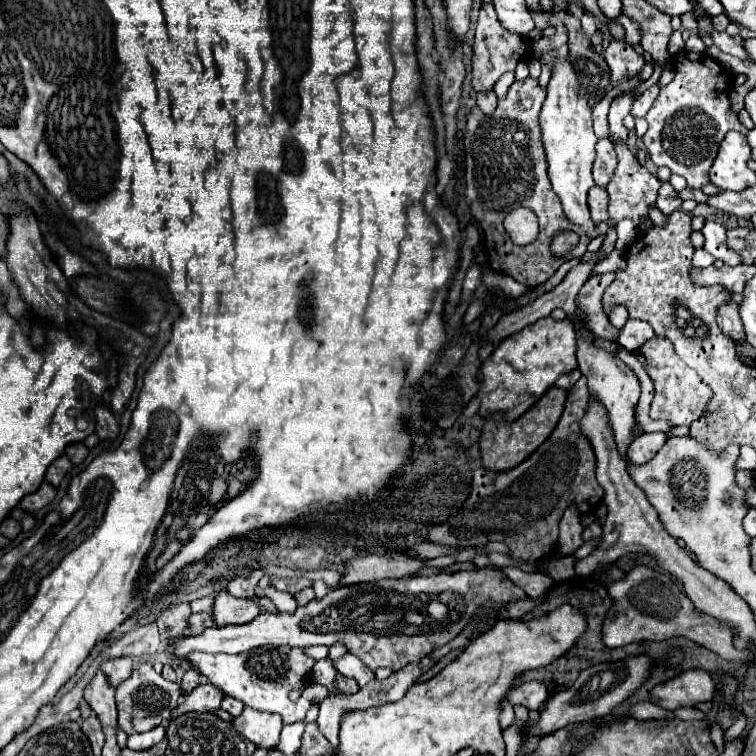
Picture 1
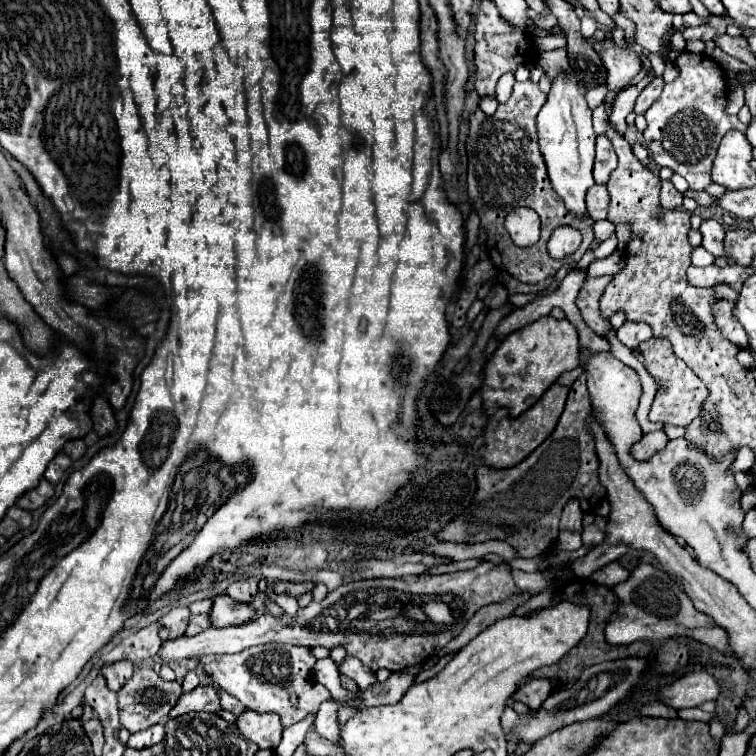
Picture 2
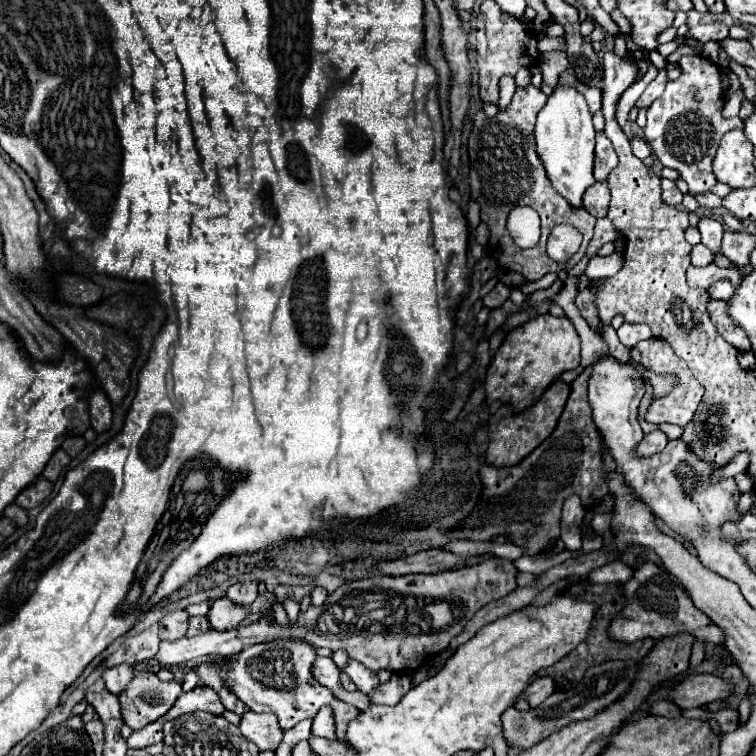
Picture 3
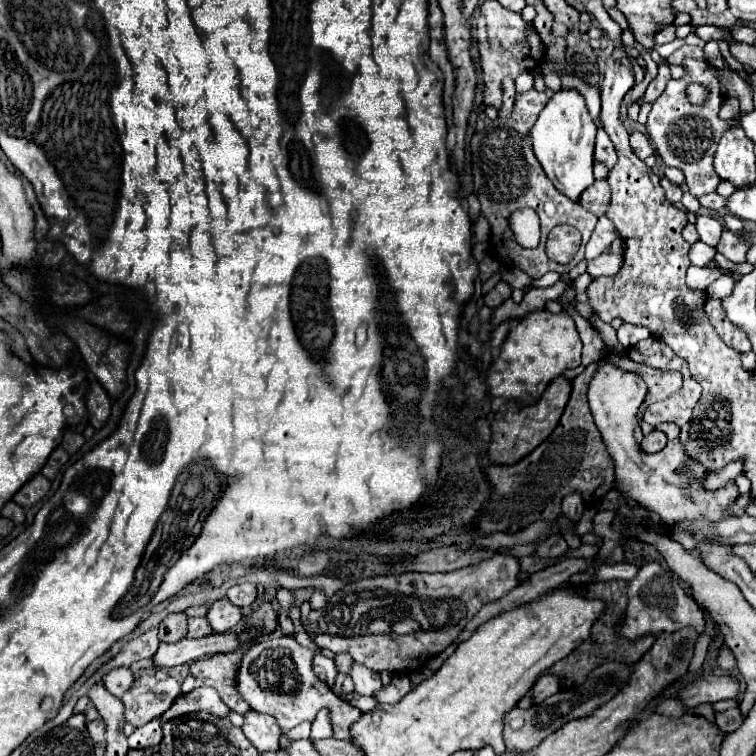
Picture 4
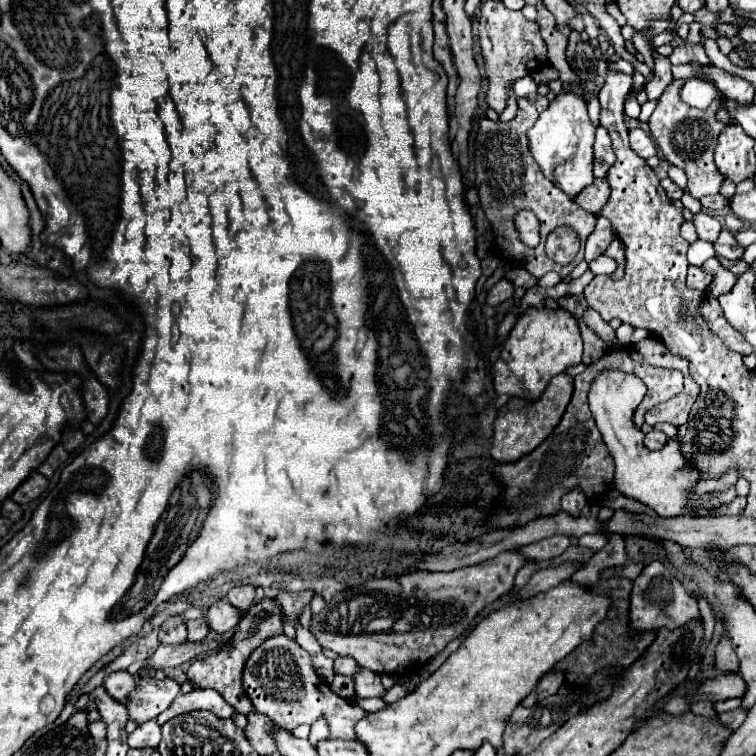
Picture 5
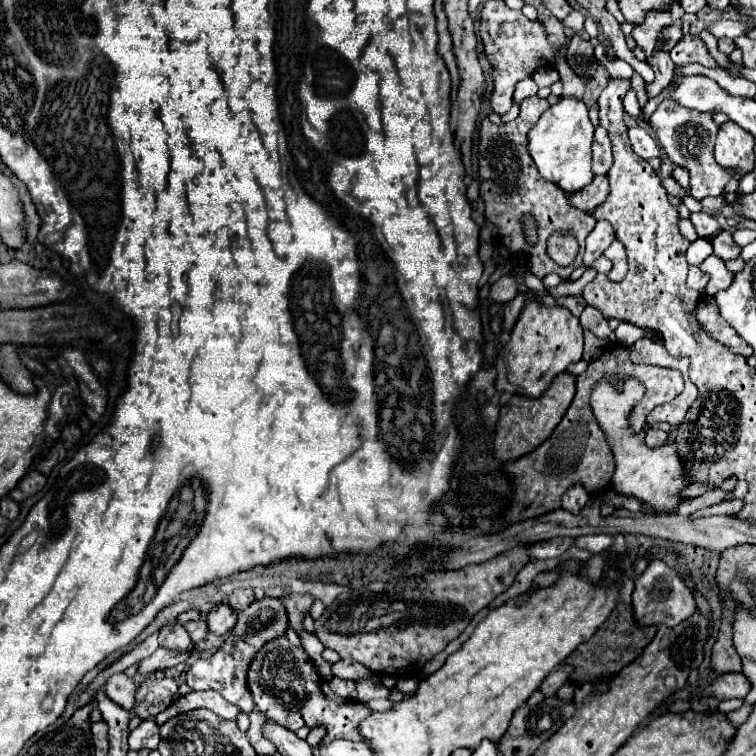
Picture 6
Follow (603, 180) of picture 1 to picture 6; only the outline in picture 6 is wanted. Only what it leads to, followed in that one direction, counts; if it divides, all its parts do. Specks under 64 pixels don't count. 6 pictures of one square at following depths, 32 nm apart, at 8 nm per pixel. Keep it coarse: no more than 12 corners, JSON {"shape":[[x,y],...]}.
{"shape":[[596,126],[592,172],[606,174],[612,166],[608,132]]}

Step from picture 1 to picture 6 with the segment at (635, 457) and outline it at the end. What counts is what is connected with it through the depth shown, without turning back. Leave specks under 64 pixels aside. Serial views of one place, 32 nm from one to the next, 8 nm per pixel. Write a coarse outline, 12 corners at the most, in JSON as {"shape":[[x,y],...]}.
{"shape":[[650,428],[646,446],[658,448],[666,442],[666,432]]}

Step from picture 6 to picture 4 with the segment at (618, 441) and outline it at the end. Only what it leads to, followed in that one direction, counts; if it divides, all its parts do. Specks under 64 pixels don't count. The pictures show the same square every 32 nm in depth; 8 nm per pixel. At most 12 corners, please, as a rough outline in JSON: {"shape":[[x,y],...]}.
{"shape":[[602,366],[588,390],[616,486],[664,524],[720,520],[736,484],[706,470],[668,440],[640,448],[646,384]]}

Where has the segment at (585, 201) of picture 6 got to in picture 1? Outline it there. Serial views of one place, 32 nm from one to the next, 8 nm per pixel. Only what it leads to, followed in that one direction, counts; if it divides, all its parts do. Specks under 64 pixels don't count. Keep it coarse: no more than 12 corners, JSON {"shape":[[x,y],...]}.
{"shape":[[602,186],[588,192],[594,222],[608,220],[608,192]]}

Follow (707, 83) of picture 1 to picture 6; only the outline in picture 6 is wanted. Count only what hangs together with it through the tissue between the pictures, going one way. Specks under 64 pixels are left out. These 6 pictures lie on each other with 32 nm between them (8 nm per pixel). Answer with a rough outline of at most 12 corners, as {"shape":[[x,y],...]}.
{"shape":[[664,100],[650,116],[660,148],[688,168],[696,200],[722,196],[735,172],[712,148],[712,112]]}

